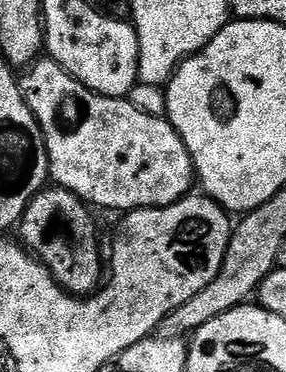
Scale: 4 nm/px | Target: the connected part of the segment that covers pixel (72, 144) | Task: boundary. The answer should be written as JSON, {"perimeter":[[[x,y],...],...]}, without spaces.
{"perimeter":[[[41,57],[37,59],[35,63],[31,64],[31,66],[19,76],[19,81],[20,91],[24,95],[26,105],[34,113],[34,117],[38,121],[38,125],[44,134],[46,149],[48,150],[48,173],[51,182],[55,184],[55,186],[74,193],[78,198],[84,200],[85,203],[91,205],[93,208],[105,207],[108,211],[121,211],[121,213],[141,211],[143,207],[168,207],[171,203],[177,203],[179,199],[185,198],[185,196],[193,190],[194,168],[192,158],[186,149],[186,145],[182,141],[182,137],[173,129],[167,118],[160,116],[159,119],[158,116],[151,115],[150,112],[143,111],[142,108],[135,107],[134,104],[128,103],[132,101],[129,101],[127,98],[111,99],[105,95],[94,93],[89,87],[79,83],[73,75],[66,73],[66,69],[62,69],[62,65],[58,65],[58,61],[47,57]]]}

